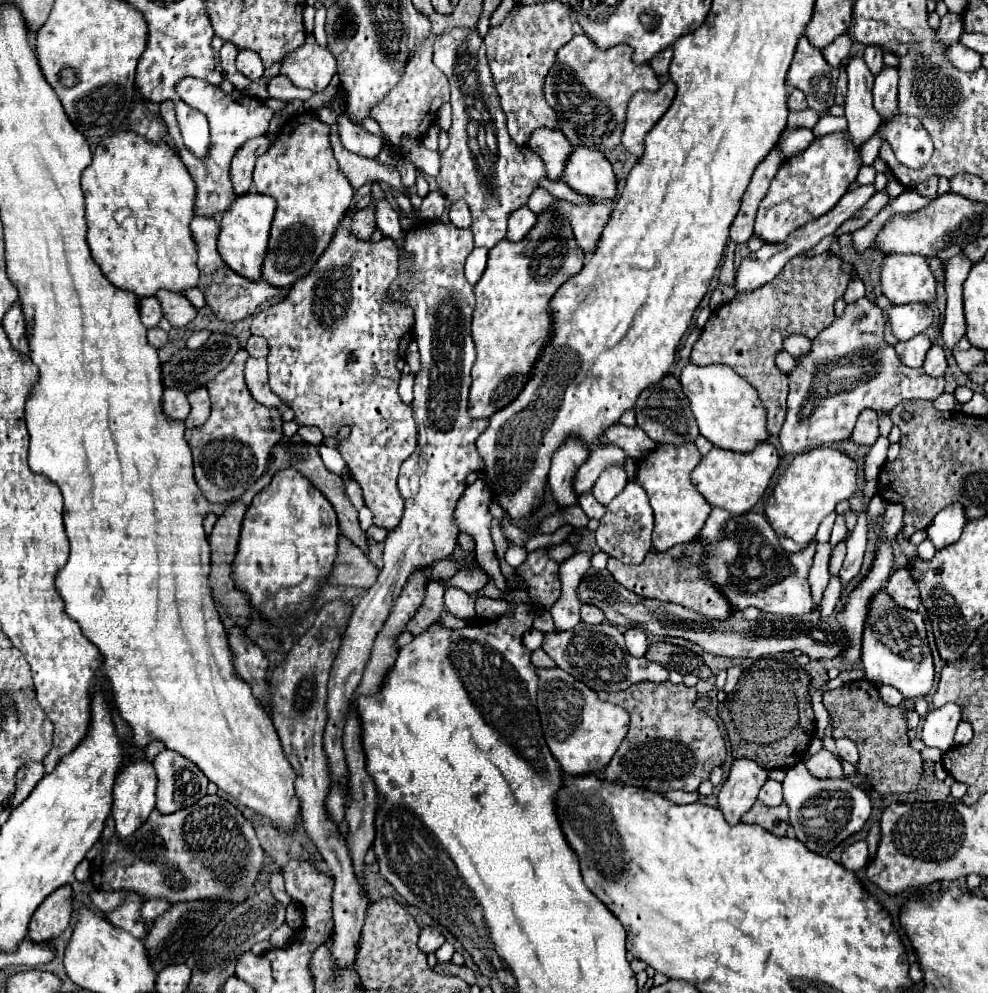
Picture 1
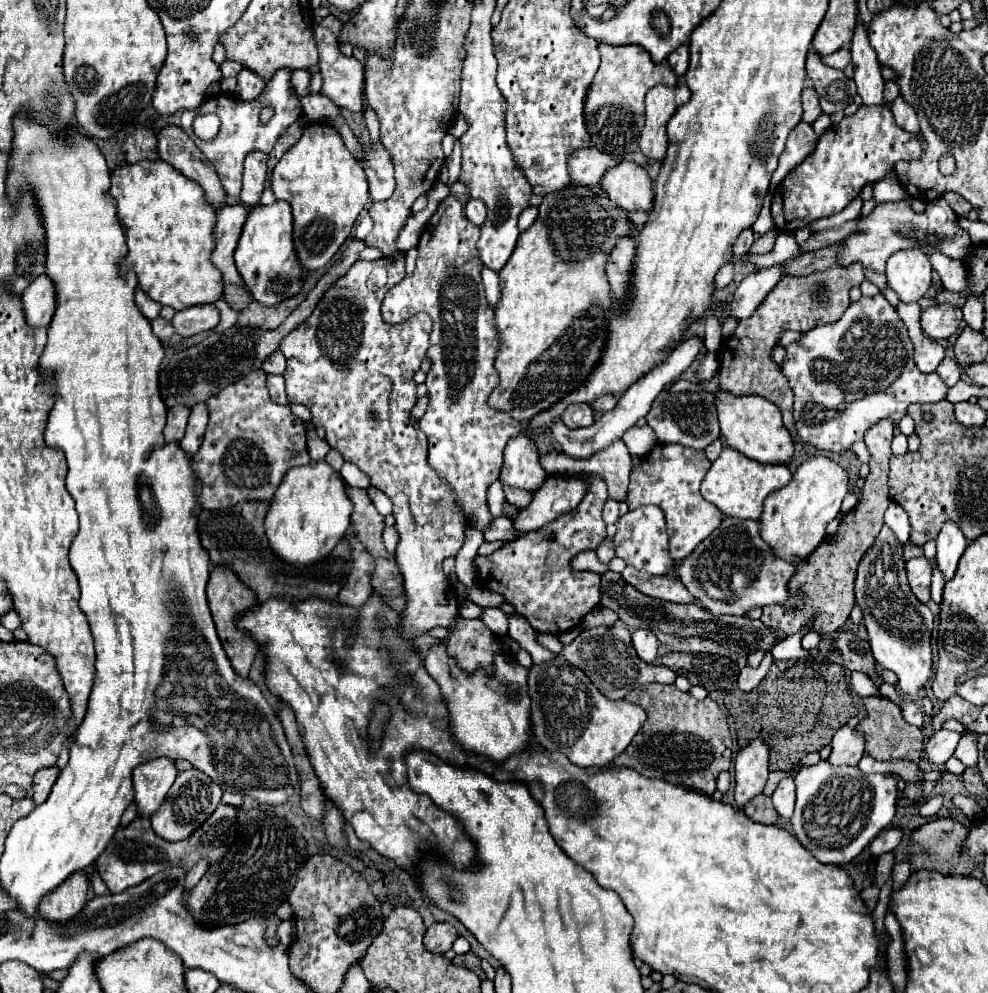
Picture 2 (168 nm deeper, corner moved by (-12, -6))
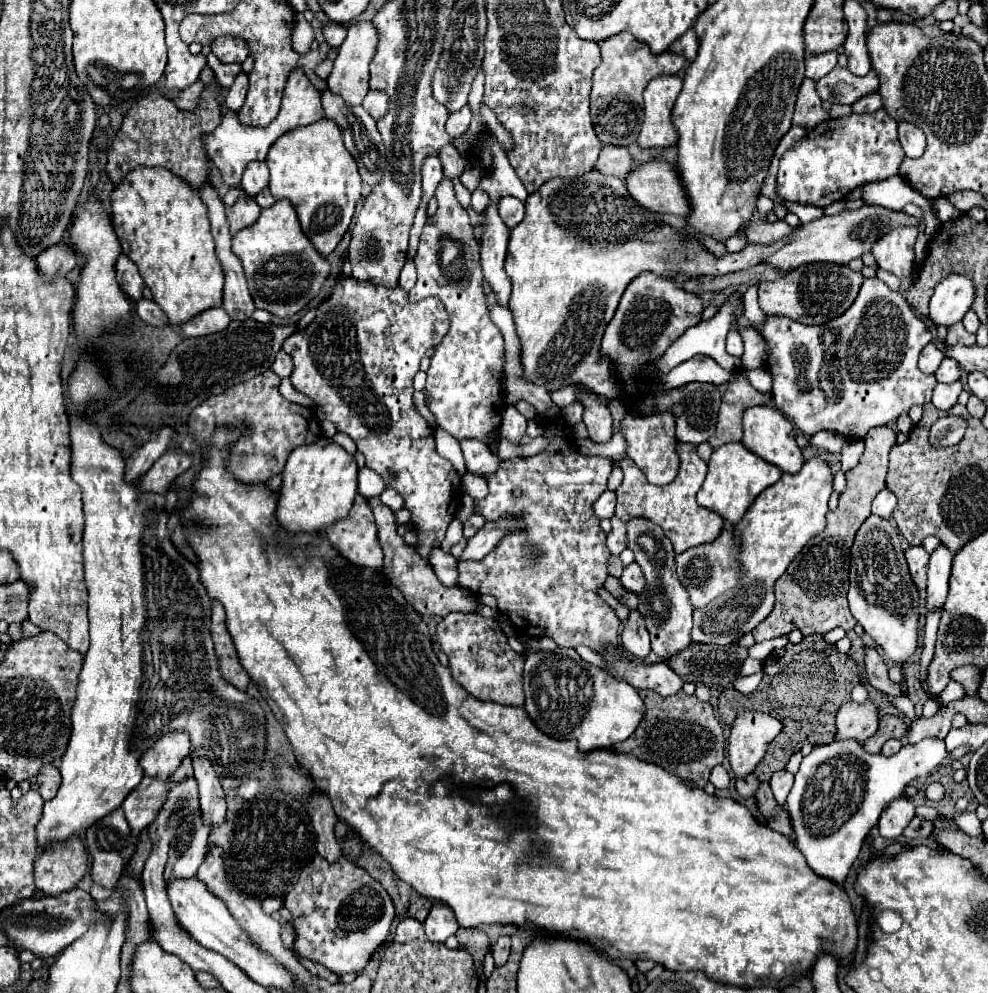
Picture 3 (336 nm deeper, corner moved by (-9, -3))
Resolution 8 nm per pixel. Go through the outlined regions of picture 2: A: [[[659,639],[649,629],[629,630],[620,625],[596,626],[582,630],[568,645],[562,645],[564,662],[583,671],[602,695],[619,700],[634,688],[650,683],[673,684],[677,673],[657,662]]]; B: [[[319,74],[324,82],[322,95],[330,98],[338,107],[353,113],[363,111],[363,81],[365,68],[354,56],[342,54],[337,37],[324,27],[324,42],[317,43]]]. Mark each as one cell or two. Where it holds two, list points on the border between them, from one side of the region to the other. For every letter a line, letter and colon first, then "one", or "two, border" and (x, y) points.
A: two, border (632, 631), (630, 637), (635, 652), (645, 662), (656, 662)
B: one

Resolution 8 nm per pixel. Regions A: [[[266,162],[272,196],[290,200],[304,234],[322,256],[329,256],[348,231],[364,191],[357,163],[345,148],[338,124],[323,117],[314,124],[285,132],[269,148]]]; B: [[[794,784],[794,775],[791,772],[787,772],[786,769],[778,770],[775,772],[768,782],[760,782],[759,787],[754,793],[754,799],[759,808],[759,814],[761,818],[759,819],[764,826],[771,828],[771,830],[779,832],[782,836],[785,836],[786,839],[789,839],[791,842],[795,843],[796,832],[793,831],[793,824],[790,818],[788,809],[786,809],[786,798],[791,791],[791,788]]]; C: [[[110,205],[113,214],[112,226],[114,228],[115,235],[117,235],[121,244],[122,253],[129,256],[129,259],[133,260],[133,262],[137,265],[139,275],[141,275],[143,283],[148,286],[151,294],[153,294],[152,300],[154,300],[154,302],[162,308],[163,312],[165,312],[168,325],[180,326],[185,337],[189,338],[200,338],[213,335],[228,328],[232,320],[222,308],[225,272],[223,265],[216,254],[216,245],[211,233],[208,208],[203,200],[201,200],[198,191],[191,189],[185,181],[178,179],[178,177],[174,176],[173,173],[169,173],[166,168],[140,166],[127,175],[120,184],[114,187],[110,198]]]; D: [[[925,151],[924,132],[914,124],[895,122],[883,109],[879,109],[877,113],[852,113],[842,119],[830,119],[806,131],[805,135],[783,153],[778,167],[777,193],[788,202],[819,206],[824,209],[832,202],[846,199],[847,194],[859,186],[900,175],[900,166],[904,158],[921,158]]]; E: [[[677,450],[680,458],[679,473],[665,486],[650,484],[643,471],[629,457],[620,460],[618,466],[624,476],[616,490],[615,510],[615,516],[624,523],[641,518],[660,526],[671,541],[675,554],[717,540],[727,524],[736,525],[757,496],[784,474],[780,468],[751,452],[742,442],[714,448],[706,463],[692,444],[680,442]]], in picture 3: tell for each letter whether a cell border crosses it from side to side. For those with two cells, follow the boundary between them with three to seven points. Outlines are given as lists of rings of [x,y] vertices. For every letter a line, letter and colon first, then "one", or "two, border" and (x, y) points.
A: one
B: two, border (768, 782), (774, 798), (784, 806)
C: two, border (221, 307), (216, 306), (203, 310), (181, 326)
D: two, border (898, 123), (897, 139), (906, 156)
E: two, border (706, 462), (705, 477), (696, 492), (695, 500), (703, 507), (715, 511), (727, 523)

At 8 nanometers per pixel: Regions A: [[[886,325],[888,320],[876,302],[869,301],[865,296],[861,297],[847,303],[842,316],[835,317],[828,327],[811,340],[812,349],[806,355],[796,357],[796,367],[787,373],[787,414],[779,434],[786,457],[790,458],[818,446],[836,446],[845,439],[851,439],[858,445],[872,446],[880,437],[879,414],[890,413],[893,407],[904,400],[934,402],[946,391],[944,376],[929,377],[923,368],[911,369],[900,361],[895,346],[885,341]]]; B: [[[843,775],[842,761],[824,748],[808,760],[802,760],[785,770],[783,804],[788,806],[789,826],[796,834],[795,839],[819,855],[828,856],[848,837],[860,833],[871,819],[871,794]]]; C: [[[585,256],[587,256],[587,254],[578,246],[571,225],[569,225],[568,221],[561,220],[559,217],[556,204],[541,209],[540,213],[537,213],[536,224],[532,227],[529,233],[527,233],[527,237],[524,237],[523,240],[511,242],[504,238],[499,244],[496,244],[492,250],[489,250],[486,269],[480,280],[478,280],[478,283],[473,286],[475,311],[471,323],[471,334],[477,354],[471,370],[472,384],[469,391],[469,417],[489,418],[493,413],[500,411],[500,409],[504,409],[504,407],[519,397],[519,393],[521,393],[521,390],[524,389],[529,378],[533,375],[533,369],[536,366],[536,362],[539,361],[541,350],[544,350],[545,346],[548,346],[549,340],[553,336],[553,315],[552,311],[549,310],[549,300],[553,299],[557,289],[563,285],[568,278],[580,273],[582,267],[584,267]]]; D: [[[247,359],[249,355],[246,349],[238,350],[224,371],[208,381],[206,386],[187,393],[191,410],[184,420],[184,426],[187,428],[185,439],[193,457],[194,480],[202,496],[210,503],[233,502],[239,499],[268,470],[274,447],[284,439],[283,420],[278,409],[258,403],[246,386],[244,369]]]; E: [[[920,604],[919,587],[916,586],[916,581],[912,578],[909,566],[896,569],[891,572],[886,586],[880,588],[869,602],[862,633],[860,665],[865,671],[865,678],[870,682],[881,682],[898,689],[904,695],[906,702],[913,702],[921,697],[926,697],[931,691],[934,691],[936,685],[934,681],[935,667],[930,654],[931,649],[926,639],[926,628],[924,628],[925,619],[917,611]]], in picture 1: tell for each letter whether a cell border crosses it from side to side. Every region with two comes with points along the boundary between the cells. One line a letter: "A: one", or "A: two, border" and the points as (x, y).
A: two, border (879, 413), (872, 408), (866, 408), (857, 417), (850, 435), (851, 438)
B: two, border (805, 760), (806, 768), (814, 776), (820, 778), (843, 776)
C: one
D: two, border (206, 386), (210, 412), (201, 424), (187, 429)
E: two, border (885, 586), (886, 592), (898, 604), (902, 607), (916, 610)

